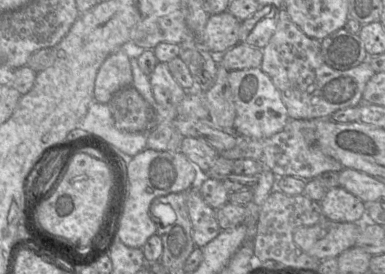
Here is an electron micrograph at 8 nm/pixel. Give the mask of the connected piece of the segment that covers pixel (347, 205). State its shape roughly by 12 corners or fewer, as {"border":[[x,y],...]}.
{"border":[[342,187],[319,203],[324,218],[363,221],[366,204]]}

